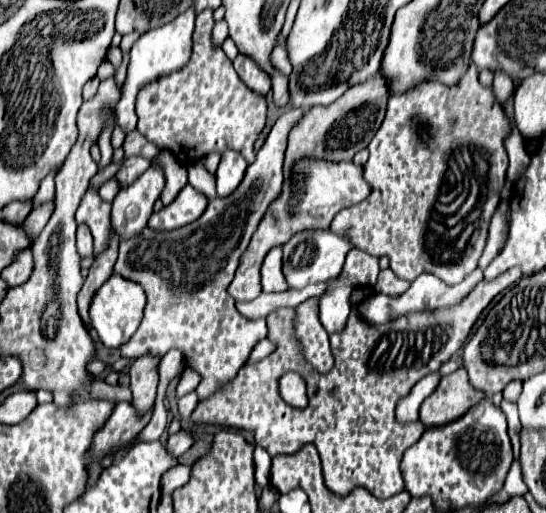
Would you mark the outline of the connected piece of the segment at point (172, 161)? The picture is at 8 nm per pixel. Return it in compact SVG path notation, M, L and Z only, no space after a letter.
M166 149L160 151L154 159L152 159L154 165L158 165L166 177L166 185L162 189L162 195L160 195L160 201L164 205L168 205L170 201L174 201L174 197L180 193L180 189L188 183L186 179L186 165L182 165L178 161L178 157L174 157L174 153L168 153Z

